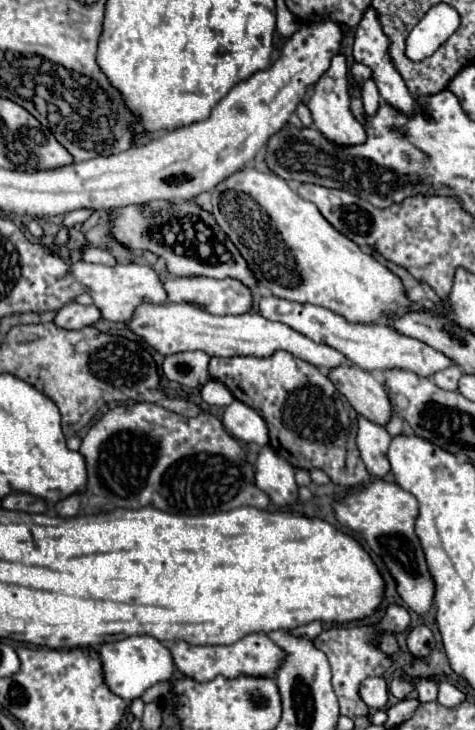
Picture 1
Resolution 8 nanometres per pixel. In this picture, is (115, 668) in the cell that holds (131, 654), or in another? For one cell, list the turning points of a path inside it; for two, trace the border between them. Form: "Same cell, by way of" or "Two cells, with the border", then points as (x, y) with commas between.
Same cell, by way of (127, 664)

